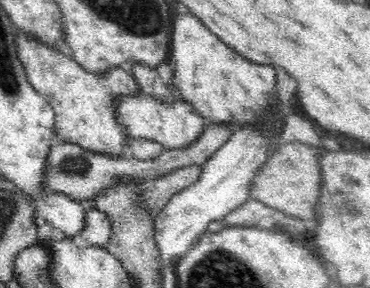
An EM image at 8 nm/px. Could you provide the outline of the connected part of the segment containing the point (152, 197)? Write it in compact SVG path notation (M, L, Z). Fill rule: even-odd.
M199 164L174 169L171 173L156 180L152 187L143 189L140 192L140 201L144 207L150 209L152 219L154 219L174 194L198 182L200 174L202 174L202 165Z

